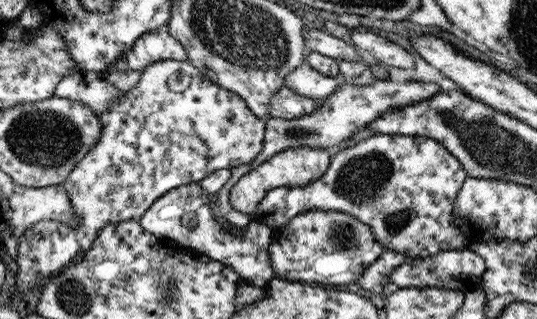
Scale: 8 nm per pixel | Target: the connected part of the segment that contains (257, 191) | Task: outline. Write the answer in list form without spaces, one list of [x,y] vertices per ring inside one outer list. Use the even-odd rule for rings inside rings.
[[[312,147],[286,148],[276,155],[268,157],[268,160],[240,177],[240,180],[232,187],[230,202],[238,212],[244,212],[250,217],[258,210],[260,200],[264,200],[264,196],[270,190],[312,183],[326,172],[328,166],[330,166],[330,160],[331,157],[328,152],[322,149]]]

